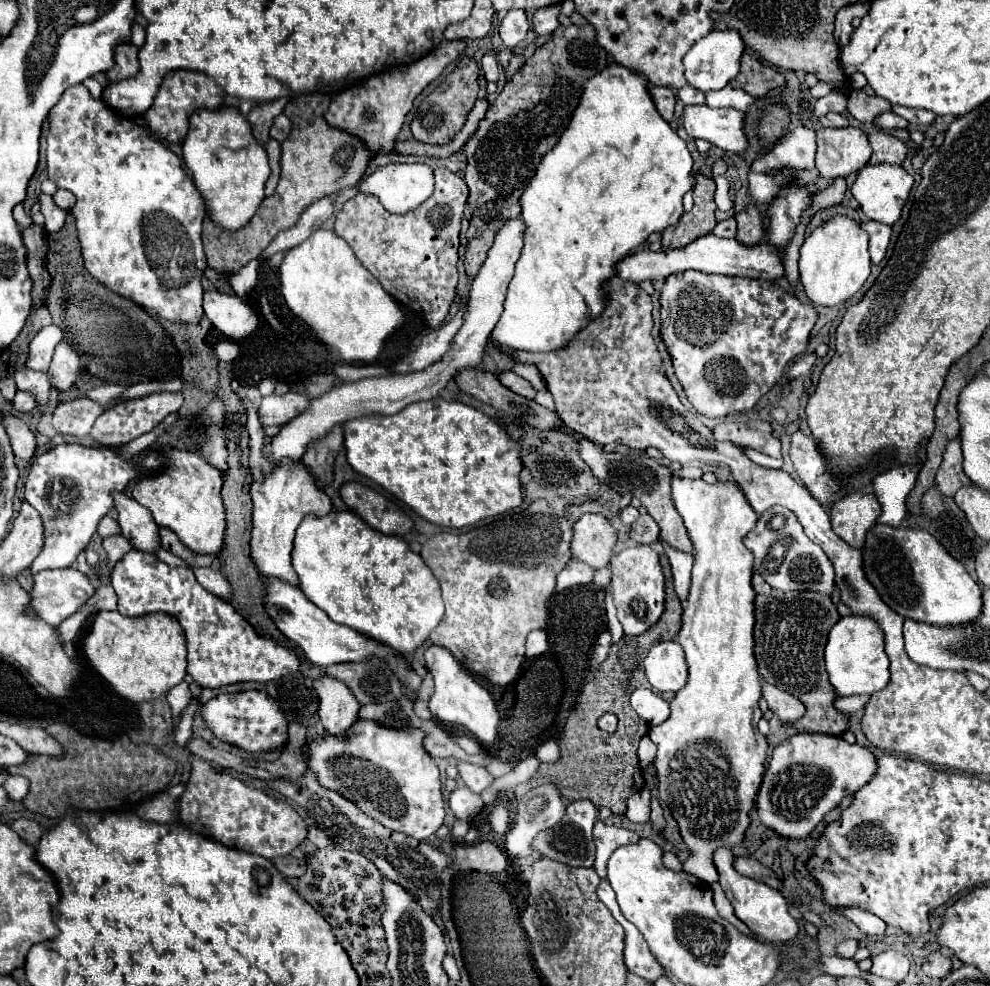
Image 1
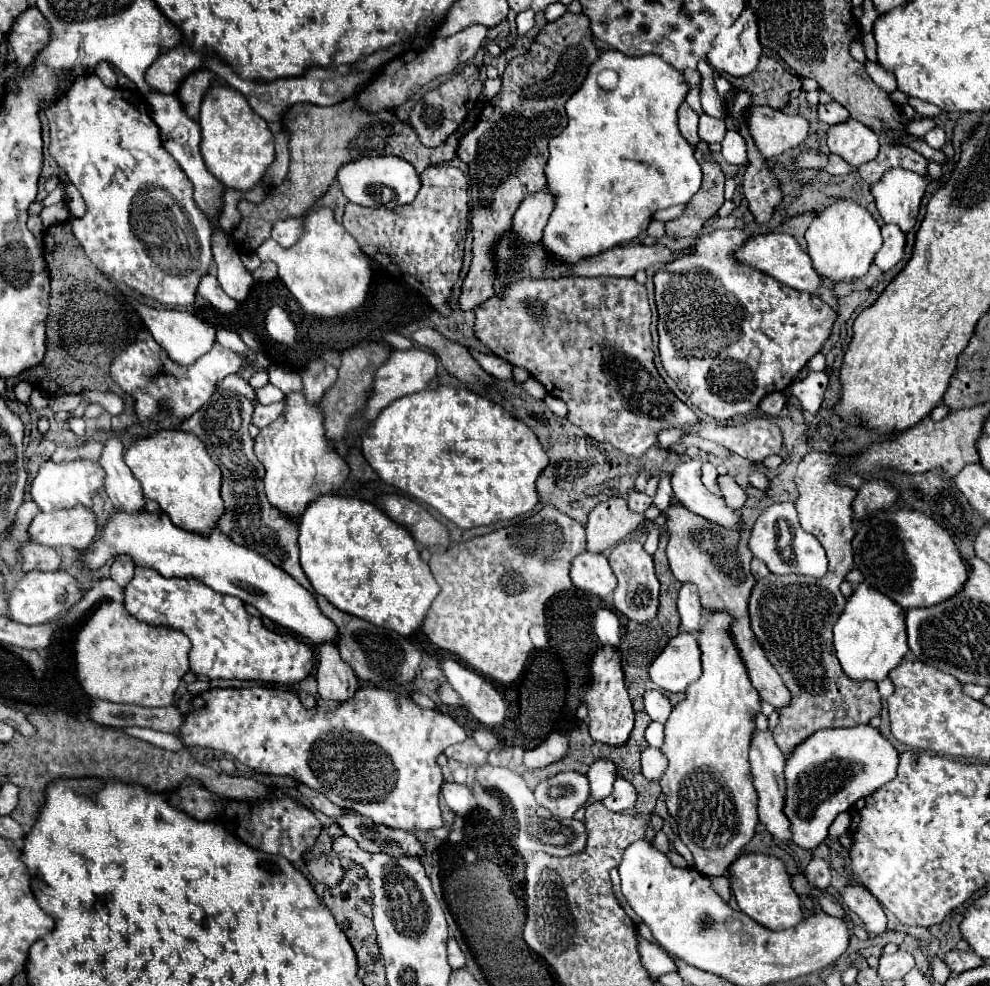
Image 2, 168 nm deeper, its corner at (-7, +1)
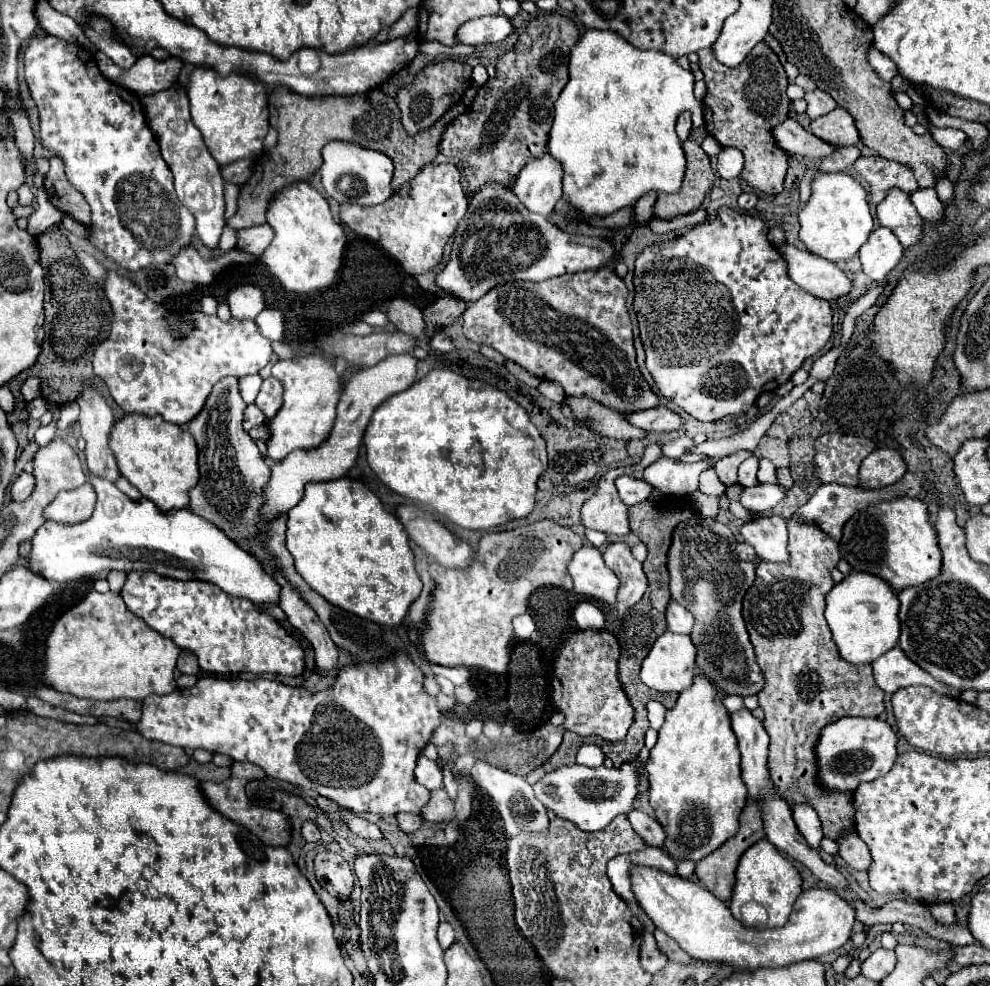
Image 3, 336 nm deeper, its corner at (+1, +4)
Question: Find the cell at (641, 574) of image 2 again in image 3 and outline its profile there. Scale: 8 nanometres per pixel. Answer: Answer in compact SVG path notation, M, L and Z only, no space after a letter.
M622 540L608 542L604 550L604 562L620 580L618 600L626 602L628 606L638 604L646 592L646 574L642 570L642 564L634 560L630 546Z

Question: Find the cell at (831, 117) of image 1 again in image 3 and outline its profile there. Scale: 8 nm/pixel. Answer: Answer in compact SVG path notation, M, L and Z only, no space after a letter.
M818 88L806 92L804 100L808 102L808 110L806 110L806 114L808 114L810 118L824 116L824 114L828 114L828 112L832 112L832 110L836 108L834 98L830 98L824 90L818 90Z

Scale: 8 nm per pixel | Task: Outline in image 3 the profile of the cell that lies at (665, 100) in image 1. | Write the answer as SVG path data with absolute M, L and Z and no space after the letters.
M682 112L682 114L680 114L680 118L678 118L678 126L676 126L676 132L678 132L678 136L680 136L680 140L682 140L682 142L688 138L690 130L692 130L690 112Z

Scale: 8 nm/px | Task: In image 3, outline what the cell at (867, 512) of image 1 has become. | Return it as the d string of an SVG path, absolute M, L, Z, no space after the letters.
M878 448L860 466L862 488L884 488L898 482L906 474L906 462L900 452L890 448Z

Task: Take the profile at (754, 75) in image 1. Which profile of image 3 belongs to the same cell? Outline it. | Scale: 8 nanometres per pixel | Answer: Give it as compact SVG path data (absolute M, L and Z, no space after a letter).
M766 42L754 46L754 50L746 56L746 62L736 68L722 66L714 58L712 48L698 50L698 56L700 70L704 72L708 86L704 98L704 128L718 140L720 146L732 146L744 154L744 170L740 174L742 180L766 194L782 192L788 154L778 148L772 130L788 118L790 98L786 96L788 76L778 56Z

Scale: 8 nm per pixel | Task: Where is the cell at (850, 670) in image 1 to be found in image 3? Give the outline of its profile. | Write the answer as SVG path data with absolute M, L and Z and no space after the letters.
M850 572L842 582L834 584L834 588L826 594L824 616L840 656L850 664L870 664L886 650L894 648L900 636L898 606L900 602L896 592L890 590L882 578L874 578L874 574Z

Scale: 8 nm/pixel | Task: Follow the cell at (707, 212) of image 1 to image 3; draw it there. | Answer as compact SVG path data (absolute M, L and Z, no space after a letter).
M704 126L692 128L690 138L684 142L686 152L686 174L678 194L658 194L654 204L654 214L658 218L674 218L682 214L690 214L700 208L702 200L710 192L714 184L714 172L710 168L708 154L702 150L702 140L708 136Z

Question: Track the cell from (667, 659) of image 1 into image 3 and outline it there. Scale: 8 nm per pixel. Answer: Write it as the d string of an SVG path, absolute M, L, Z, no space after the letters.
M664 632L650 648L648 656L642 662L642 670L640 670L640 680L658 692L682 692L686 688L690 688L694 676L698 674L696 670L696 648L692 644L692 640L688 636L680 636L674 632Z

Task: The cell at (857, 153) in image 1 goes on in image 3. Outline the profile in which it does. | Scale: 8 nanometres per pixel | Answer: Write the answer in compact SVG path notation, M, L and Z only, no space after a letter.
M836 108L830 114L814 118L810 122L810 130L814 136L818 136L838 148L854 146L860 142L860 134L856 130L854 118L844 108Z

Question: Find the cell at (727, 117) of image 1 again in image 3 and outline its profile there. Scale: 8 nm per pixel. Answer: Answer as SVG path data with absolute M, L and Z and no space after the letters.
M788 118L778 128L774 128L774 138L778 140L778 146L788 152L790 156L804 156L804 158L826 158L832 152L836 152L836 146L816 138L812 132L804 130L796 120Z

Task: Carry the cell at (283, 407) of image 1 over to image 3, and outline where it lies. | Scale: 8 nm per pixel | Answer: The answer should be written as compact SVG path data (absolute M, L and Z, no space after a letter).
M250 404L250 406L246 408L246 412L244 412L244 430L248 432L248 430L252 430L254 426L260 426L260 424L264 424L264 422L266 422L266 418L264 418L262 410L260 410L256 404Z

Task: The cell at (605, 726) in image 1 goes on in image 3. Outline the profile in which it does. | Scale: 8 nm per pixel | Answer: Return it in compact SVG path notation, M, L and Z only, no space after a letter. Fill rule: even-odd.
M582 630L582 632L574 632L566 638L566 644L562 644L556 650L554 656L554 672L552 672L552 704L558 712L564 714L564 724L562 728L580 736L600 736L608 742L618 742L624 740L632 720L634 720L634 708L630 704L630 700L626 698L622 684L618 680L618 656L620 656L620 644L616 640L616 636L612 636L606 630ZM570 642L570 650L574 654L574 660L570 662L570 666L564 668L564 648Z

